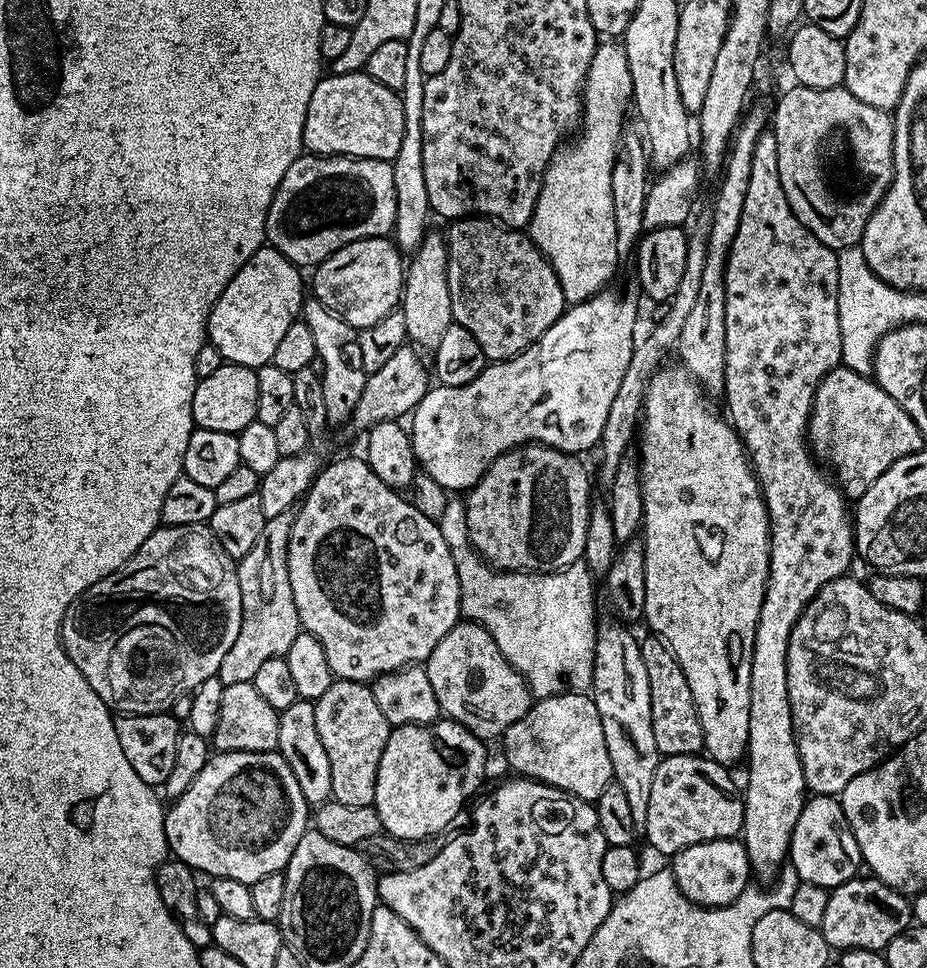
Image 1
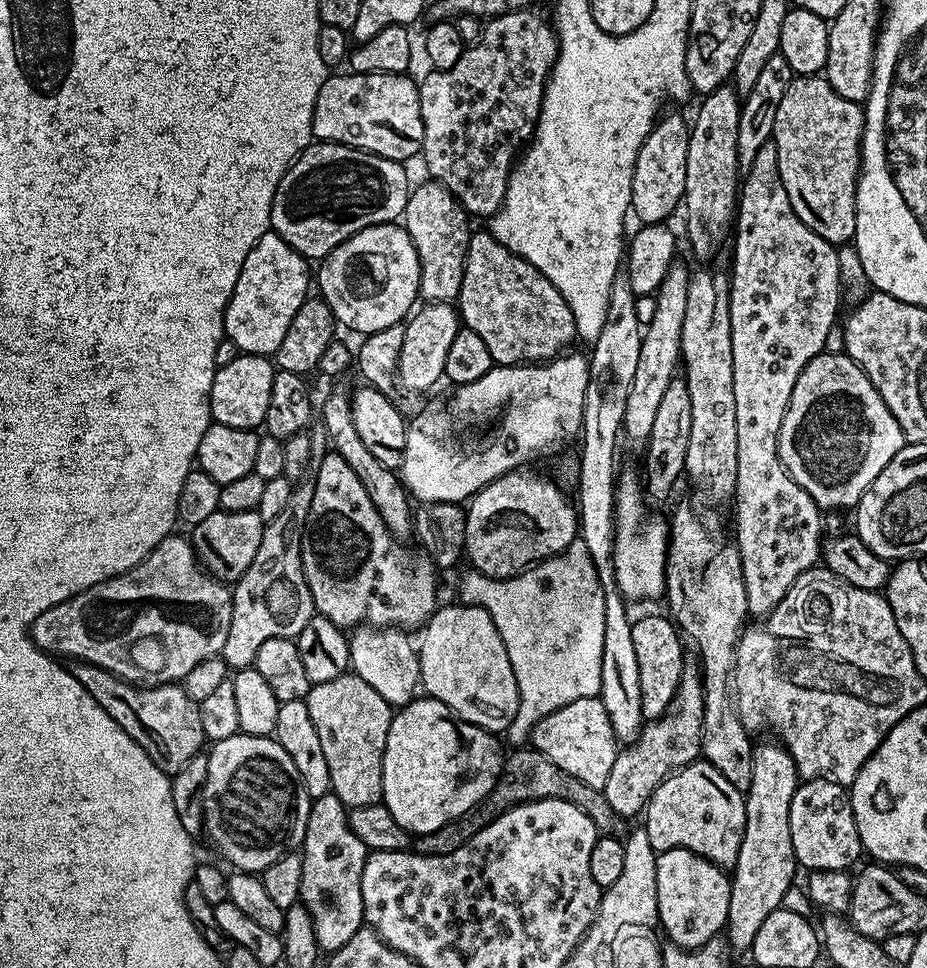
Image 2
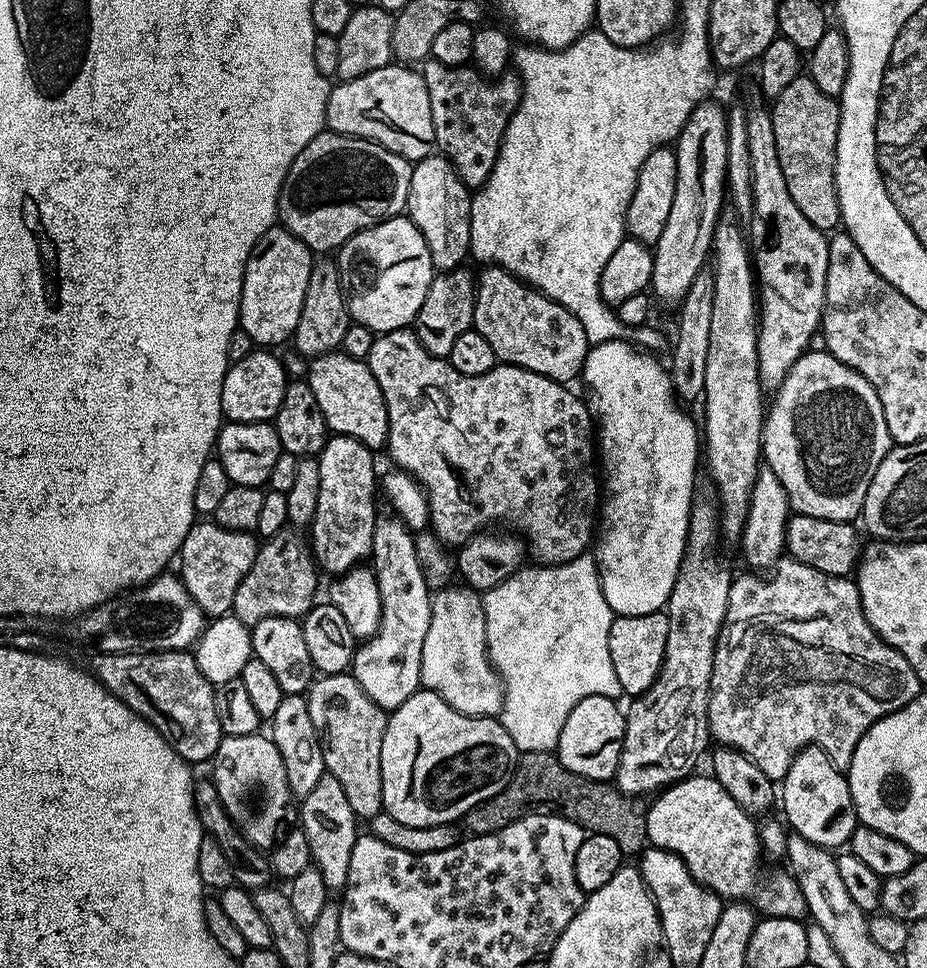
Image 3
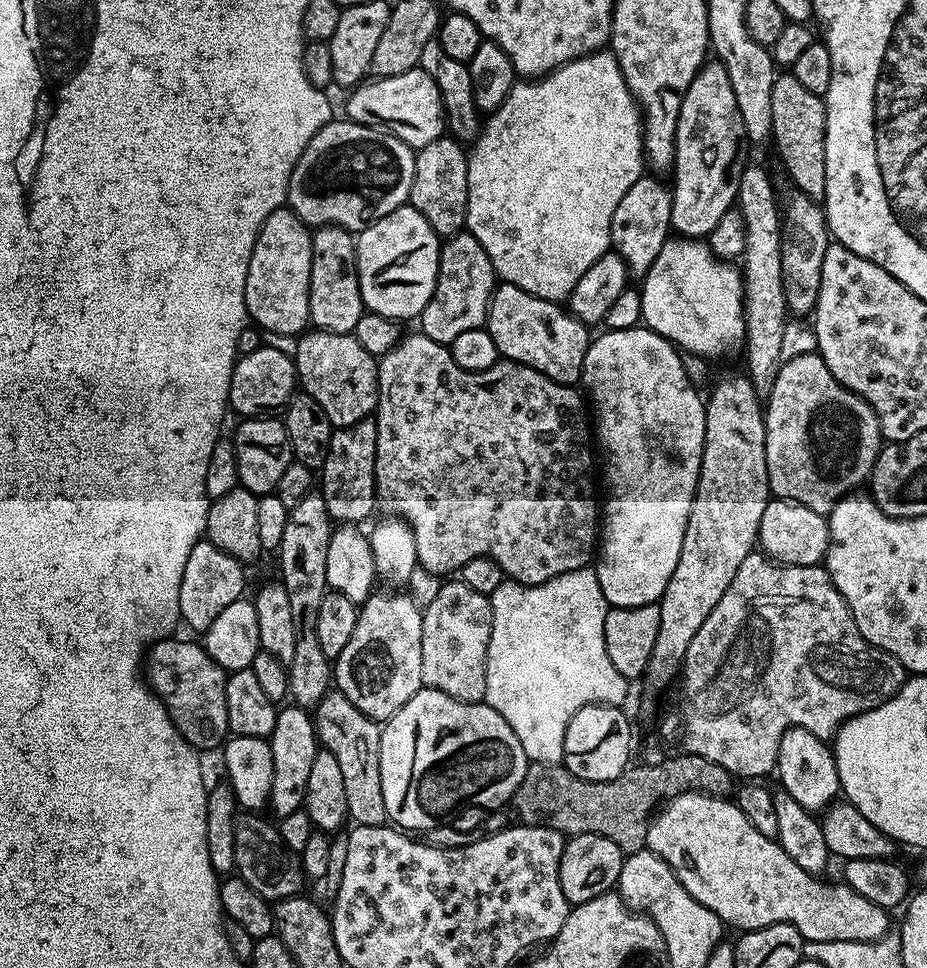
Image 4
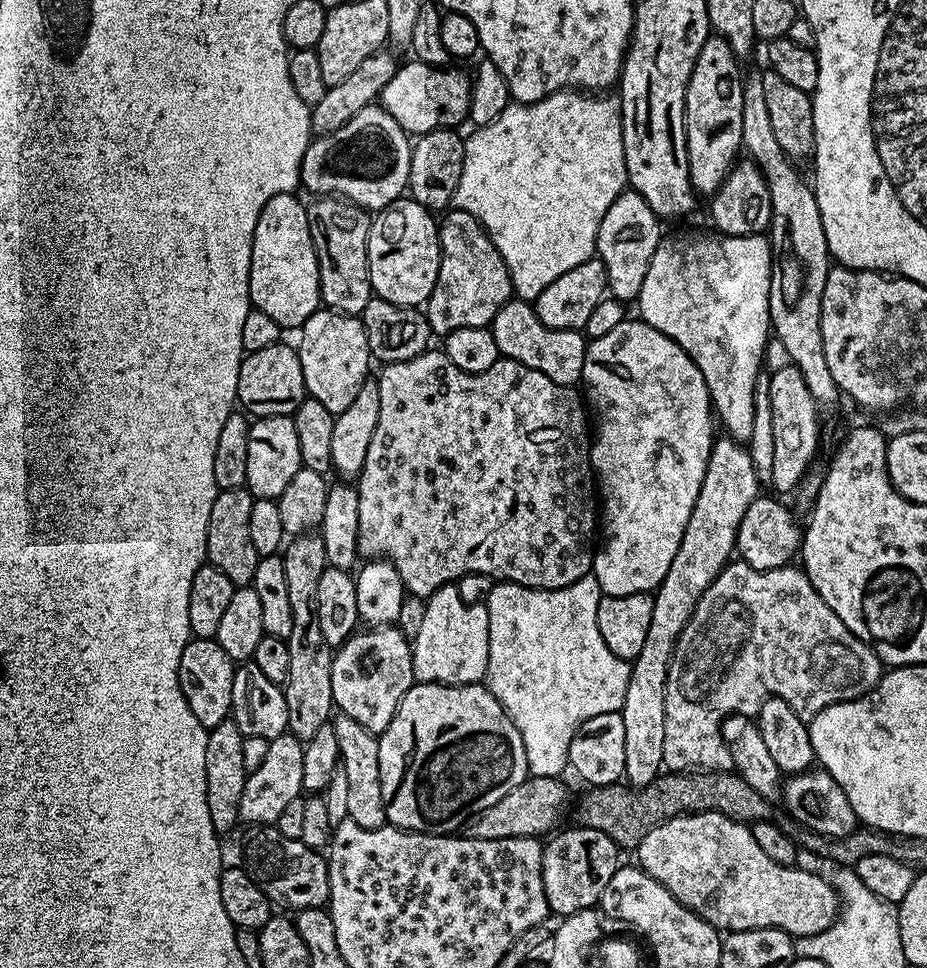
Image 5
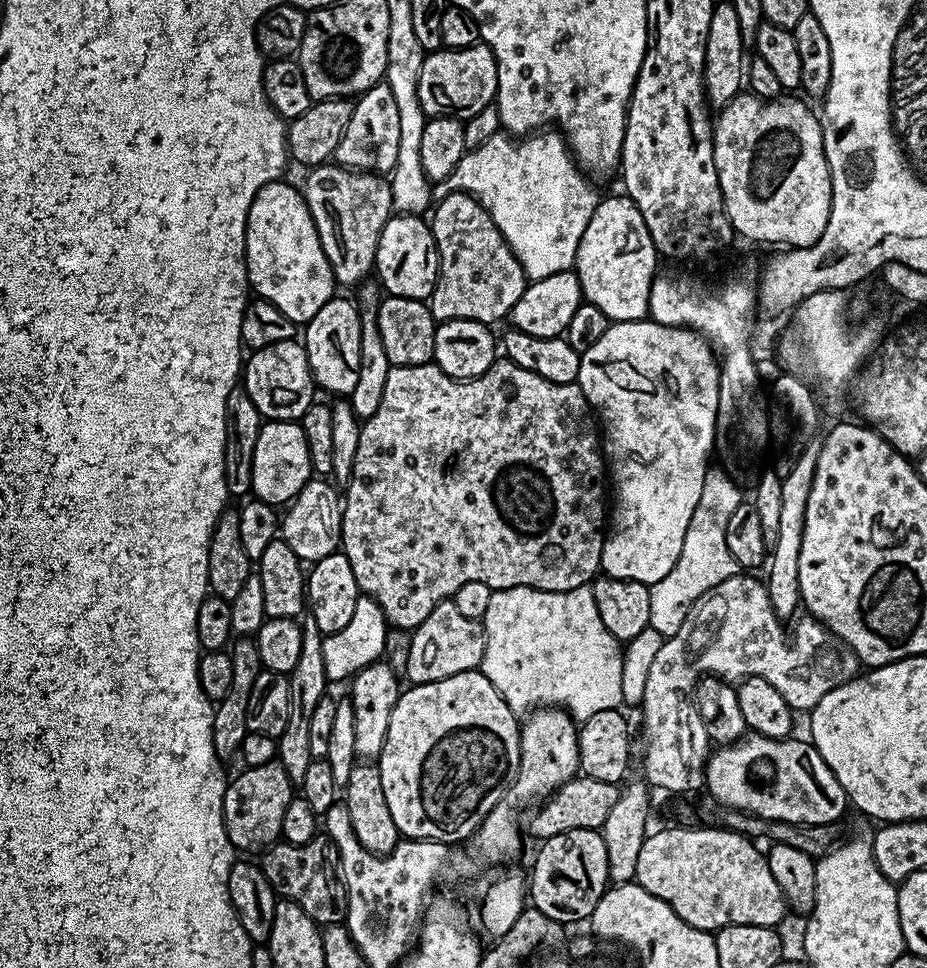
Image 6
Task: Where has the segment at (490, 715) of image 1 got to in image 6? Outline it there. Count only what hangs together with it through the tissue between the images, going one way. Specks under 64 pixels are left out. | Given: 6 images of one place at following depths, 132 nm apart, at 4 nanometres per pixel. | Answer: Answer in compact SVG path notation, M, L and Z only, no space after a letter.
M452 599L443 600L434 606L434 610L430 610L430 618L415 625L411 635L407 679L412 684L438 682L454 674L477 671L486 650L483 623L474 618L465 618L458 606L454 606Z

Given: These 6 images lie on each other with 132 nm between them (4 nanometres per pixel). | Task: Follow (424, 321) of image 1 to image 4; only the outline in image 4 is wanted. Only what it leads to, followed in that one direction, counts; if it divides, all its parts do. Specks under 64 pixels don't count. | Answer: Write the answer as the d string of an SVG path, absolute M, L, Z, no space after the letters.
M445 134L417 151L415 178L411 186L409 203L430 222L437 236L447 238L465 227L468 192L467 151L459 141Z

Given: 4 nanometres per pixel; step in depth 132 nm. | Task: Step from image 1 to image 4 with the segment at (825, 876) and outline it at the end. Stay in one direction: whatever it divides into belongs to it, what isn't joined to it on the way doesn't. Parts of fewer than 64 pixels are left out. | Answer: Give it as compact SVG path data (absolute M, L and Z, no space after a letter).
M788 728L786 734L782 734L775 771L780 772L779 787L788 792L798 806L807 808L813 814L827 809L841 795L836 759L832 756L831 747L805 728Z

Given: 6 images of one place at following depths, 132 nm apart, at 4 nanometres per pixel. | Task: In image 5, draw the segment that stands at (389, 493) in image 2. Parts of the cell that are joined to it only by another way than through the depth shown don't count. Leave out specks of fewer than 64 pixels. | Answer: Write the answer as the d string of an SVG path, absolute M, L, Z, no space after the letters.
M372 626L335 649L332 657L332 702L343 715L354 718L377 734L394 718L402 698L416 680L412 665L412 645L396 626Z

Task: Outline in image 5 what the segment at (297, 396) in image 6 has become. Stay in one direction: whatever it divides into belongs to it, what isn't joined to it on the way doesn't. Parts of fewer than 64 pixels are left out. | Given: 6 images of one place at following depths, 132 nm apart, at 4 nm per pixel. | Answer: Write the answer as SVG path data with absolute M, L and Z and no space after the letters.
M281 342L274 346L266 346L266 350L258 350L245 355L238 370L238 390L236 391L239 407L245 413L256 418L291 416L305 398L302 362L299 351L293 345L291 348L287 342Z

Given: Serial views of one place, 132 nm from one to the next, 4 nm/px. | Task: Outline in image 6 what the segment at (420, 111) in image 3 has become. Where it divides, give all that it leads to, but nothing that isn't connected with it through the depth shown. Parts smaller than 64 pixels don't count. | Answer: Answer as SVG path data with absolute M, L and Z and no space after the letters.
M477 42L465 48L441 47L438 52L429 52L422 62L422 74L418 74L418 102L422 102L425 117L453 116L459 120L469 120L478 114L478 110L486 110L496 99L498 90L498 62L492 49L483 42Z

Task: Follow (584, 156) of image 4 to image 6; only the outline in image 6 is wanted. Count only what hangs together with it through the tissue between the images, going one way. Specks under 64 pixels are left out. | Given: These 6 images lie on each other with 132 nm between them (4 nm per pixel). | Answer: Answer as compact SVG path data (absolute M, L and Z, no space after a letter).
M537 130L523 138L499 131L494 138L486 138L482 146L468 149L448 177L432 184L432 199L438 202L455 192L472 195L490 214L528 274L536 264L531 232L549 232L552 236L569 232L578 238L586 230L602 199L591 183L595 184L576 163L559 131Z

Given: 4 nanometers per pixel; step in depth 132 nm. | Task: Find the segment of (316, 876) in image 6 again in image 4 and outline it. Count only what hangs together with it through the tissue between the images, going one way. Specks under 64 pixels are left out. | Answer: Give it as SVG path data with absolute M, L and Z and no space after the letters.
M244 810L234 822L234 869L235 875L244 879L246 886L258 890L262 898L269 902L285 900L291 896L301 895L303 884L306 884L304 867L300 864L297 853L292 852L282 842L279 831L264 820L259 820L257 813Z

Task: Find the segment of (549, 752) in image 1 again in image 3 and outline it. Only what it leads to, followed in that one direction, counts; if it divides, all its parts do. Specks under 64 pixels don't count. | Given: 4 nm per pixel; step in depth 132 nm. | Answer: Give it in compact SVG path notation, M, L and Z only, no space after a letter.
M591 696L582 698L574 710L570 710L570 718L566 718L566 726L562 726L562 734L558 738L555 755L560 759L561 769L565 773L579 776L585 780L611 781L618 770L618 758L622 754L624 741L623 707L615 700Z

